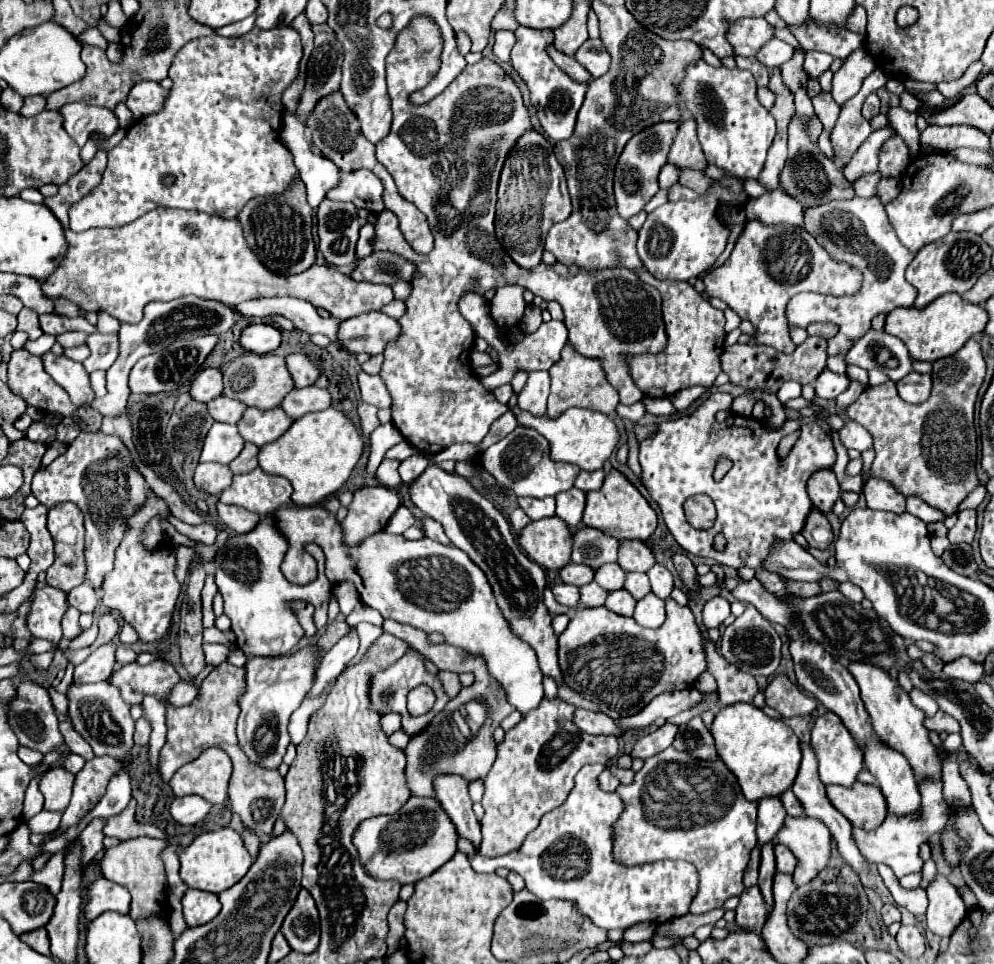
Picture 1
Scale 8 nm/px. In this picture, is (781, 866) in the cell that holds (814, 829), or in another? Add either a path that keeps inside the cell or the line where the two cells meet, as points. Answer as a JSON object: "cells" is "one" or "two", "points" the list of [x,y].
{"cells":"two","points":[[776,842],[788,846],[799,860],[795,874],[792,875]]}

